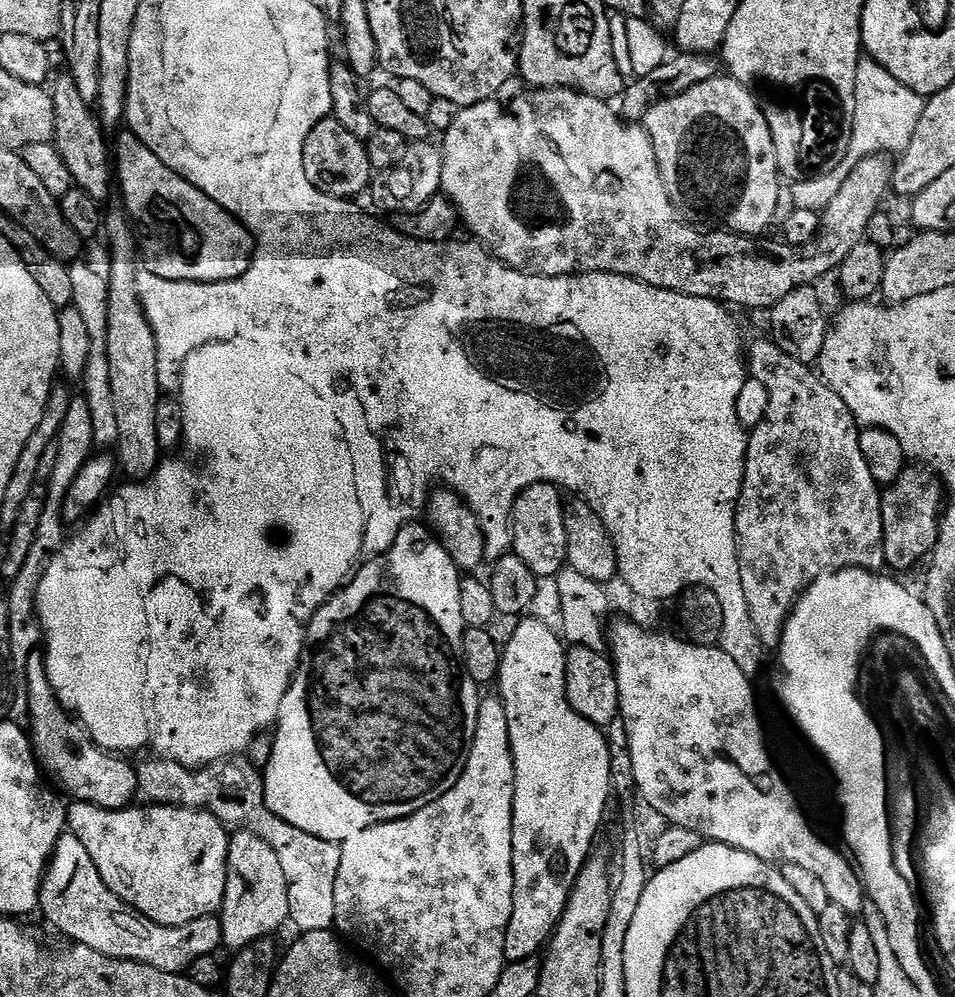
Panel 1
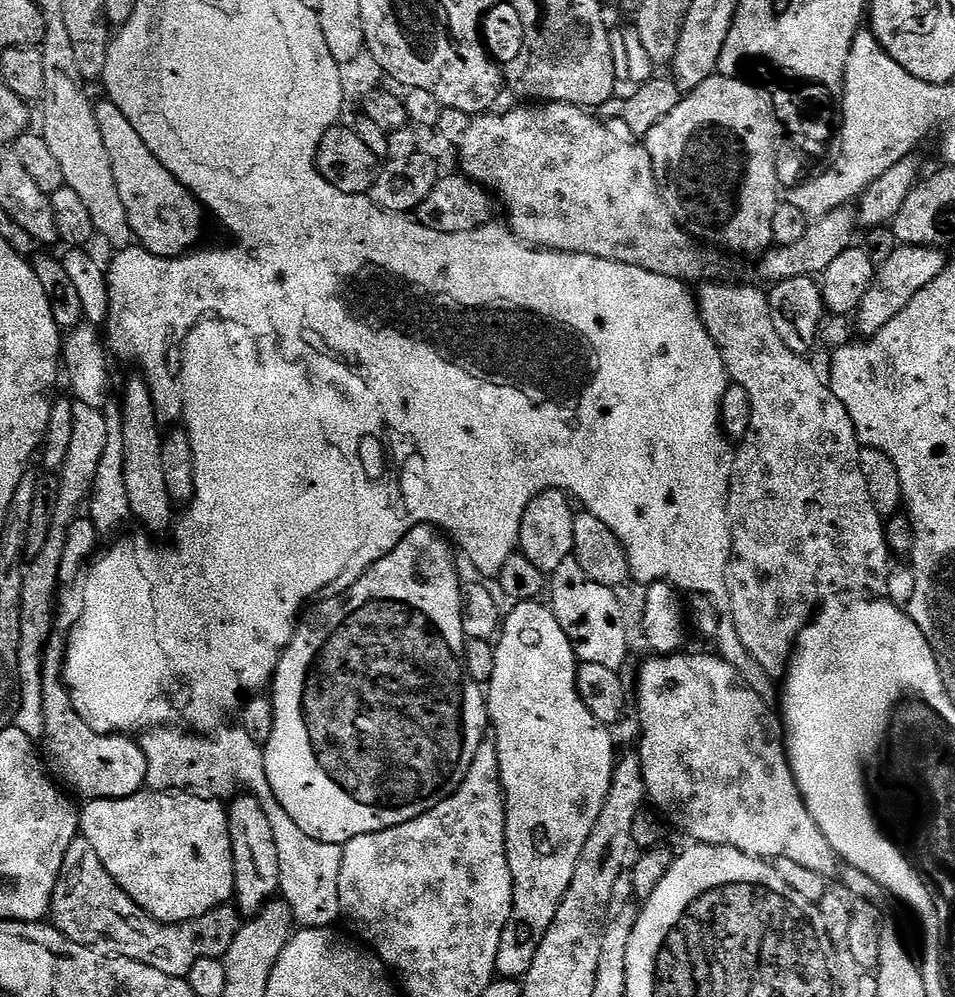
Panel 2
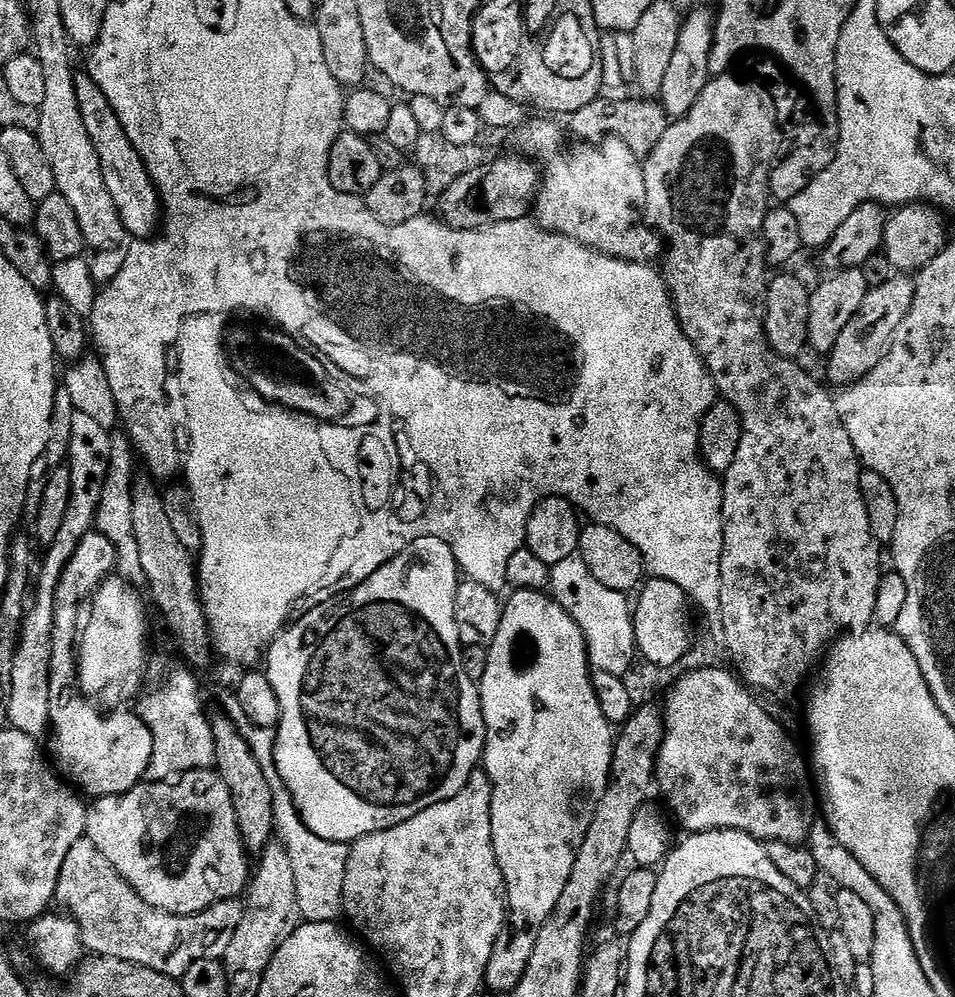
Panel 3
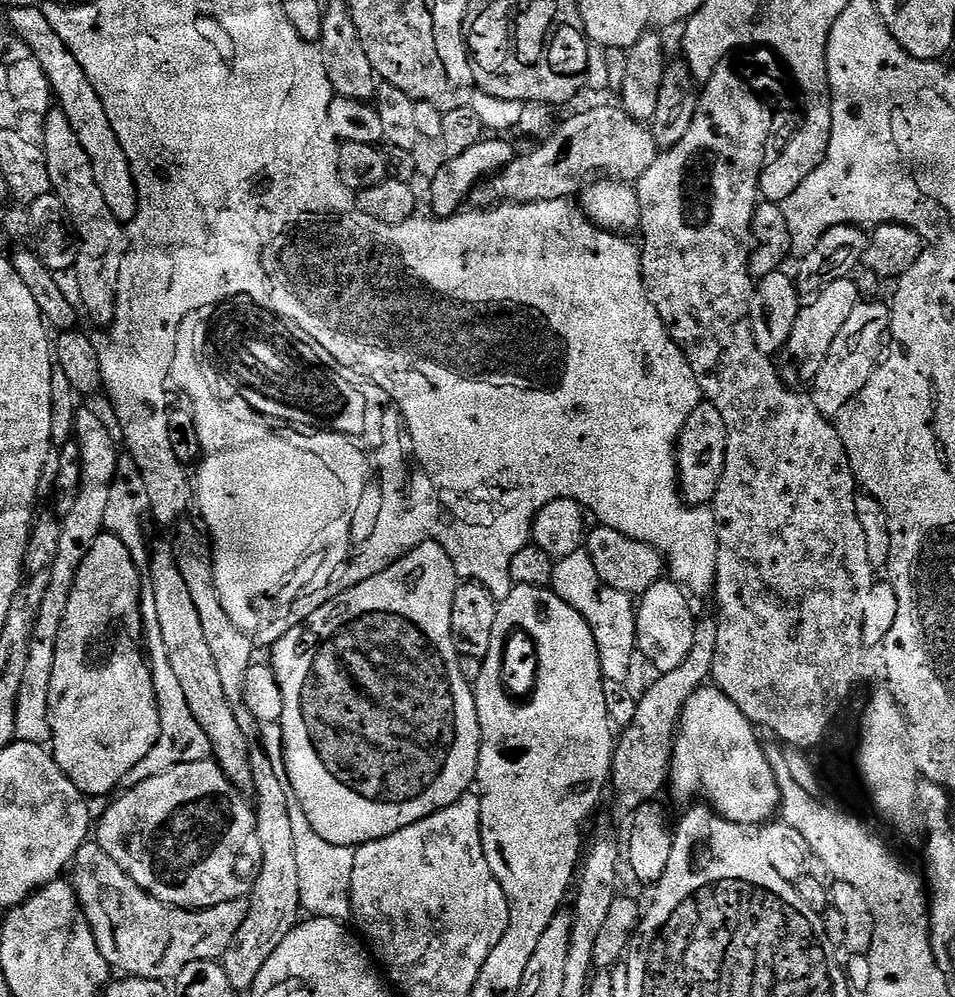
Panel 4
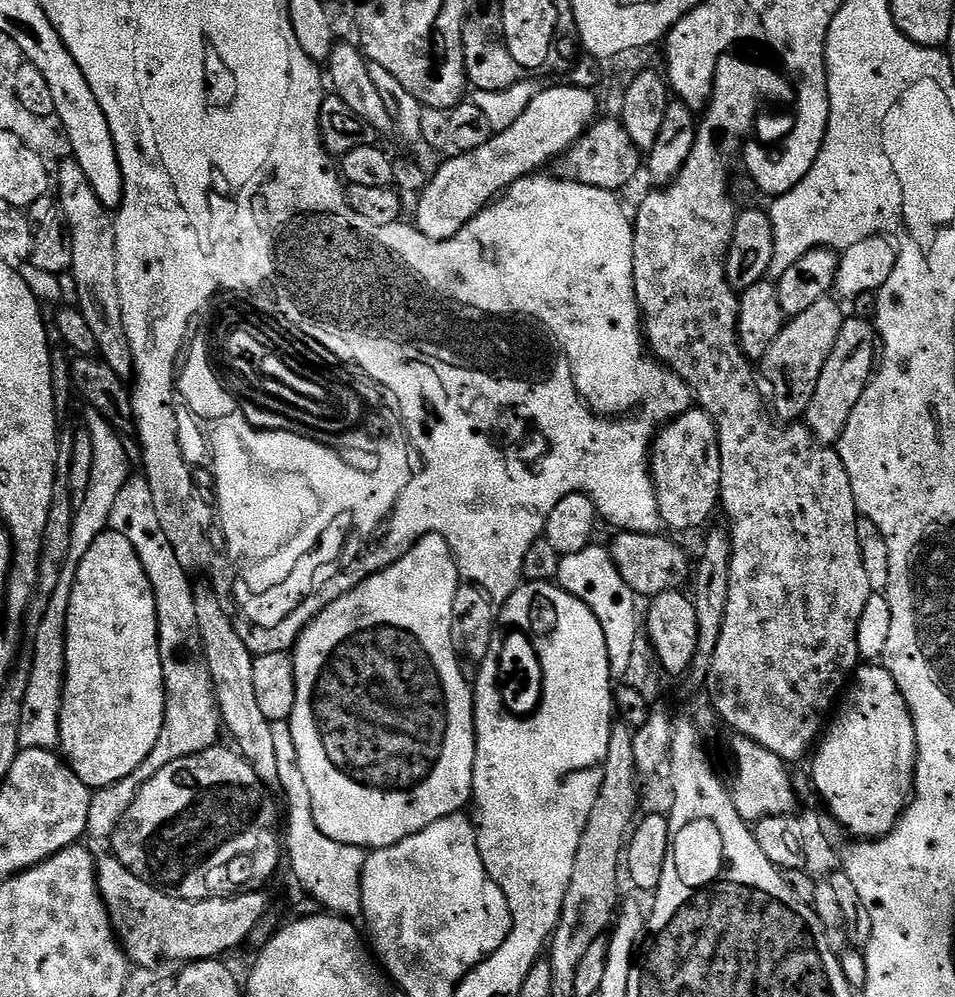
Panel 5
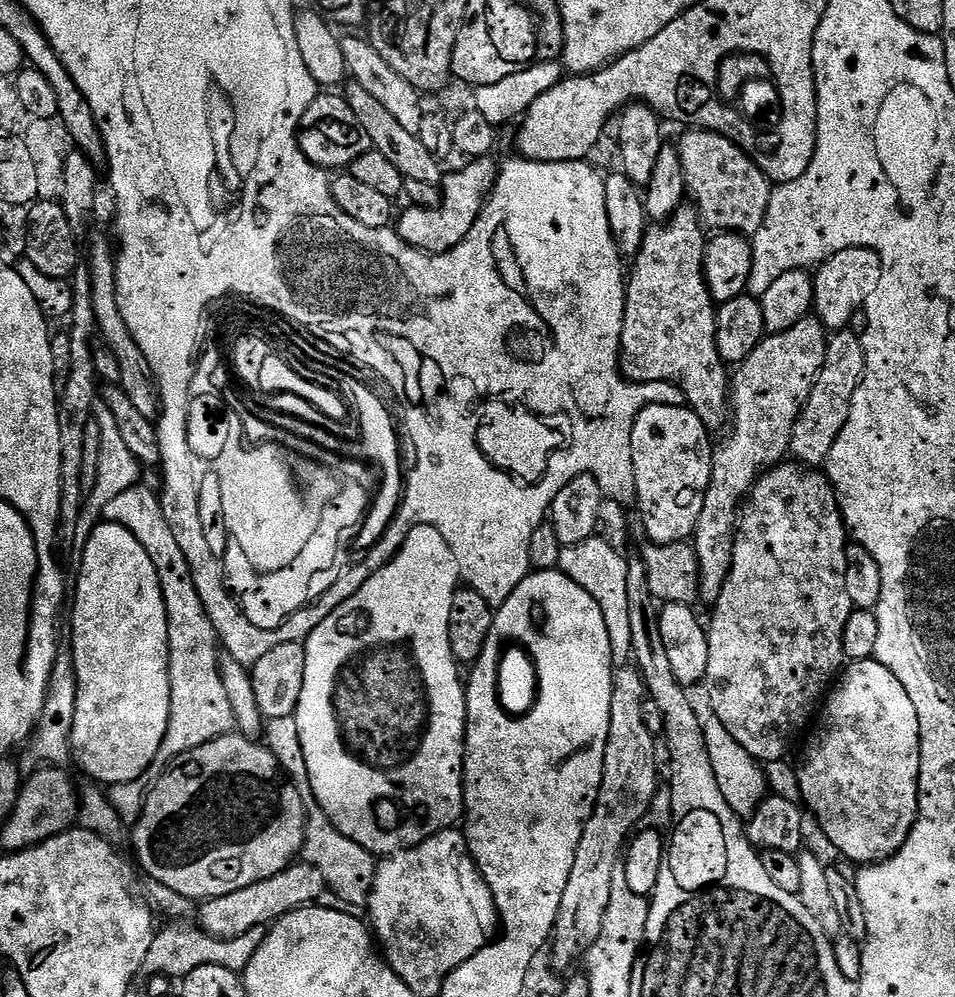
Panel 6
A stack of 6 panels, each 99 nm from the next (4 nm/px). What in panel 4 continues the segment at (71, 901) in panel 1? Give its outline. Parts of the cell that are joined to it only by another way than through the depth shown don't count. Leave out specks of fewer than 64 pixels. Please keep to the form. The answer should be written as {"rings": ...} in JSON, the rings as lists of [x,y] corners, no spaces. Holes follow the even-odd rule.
{"rings":[[[85,842],[76,851],[70,868],[70,883],[84,908],[86,918],[94,930],[102,958],[117,973],[175,981],[183,968],[199,960],[220,960],[226,954],[234,934],[246,922],[247,899],[222,902],[213,908],[175,908],[154,898],[102,846]]]}

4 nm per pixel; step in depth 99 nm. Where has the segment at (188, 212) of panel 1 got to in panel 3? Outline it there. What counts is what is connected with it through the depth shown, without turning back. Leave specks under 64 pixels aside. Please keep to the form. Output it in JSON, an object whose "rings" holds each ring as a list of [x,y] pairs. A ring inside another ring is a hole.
{"rings":[[[87,74],[77,75],[76,93],[78,110],[82,110],[82,122],[86,122],[90,142],[94,142],[94,150],[98,150],[98,162],[102,162],[106,190],[110,190],[110,198],[114,198],[114,206],[118,206],[118,214],[126,230],[134,238],[155,237],[162,224],[160,195],[156,193],[156,184],[150,178],[138,150],[134,150],[130,138],[126,138],[126,130],[122,130],[122,122],[118,122],[114,106],[106,102],[106,94],[98,90],[98,82]]]}

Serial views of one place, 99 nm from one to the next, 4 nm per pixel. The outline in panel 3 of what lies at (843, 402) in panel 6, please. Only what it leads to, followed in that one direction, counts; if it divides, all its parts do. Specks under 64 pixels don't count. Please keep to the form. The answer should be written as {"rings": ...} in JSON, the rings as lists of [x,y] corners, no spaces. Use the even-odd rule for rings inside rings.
{"rings":[[[892,274],[889,280],[880,285],[869,287],[862,306],[858,306],[858,314],[846,322],[846,330],[838,334],[838,342],[834,342],[834,350],[827,353],[829,385],[847,386],[857,384],[883,358],[892,336],[902,326],[902,318],[912,309],[916,286],[913,277],[908,274]]]}

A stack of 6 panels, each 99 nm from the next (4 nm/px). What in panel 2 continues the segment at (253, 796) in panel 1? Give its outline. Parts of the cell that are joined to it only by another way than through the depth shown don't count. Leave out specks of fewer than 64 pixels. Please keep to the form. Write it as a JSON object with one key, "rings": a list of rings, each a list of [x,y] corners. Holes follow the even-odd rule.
{"rings":[[[156,726],[145,731],[144,737],[139,737],[138,743],[142,754],[146,754],[145,785],[153,792],[170,792],[187,790],[203,794],[208,798],[232,798],[238,790],[256,796],[260,800],[266,818],[270,818],[270,830],[274,830],[274,846],[278,846],[278,862],[280,863],[279,895],[287,902],[292,911],[293,921],[300,928],[332,928],[335,920],[341,919],[340,899],[338,898],[338,878],[342,874],[342,858],[344,849],[339,844],[324,844],[321,840],[310,838],[282,810],[270,782],[266,778],[266,762],[263,747],[250,738],[240,726],[234,726],[229,732],[217,731],[215,734],[193,734],[191,731],[179,732],[176,726]]]}

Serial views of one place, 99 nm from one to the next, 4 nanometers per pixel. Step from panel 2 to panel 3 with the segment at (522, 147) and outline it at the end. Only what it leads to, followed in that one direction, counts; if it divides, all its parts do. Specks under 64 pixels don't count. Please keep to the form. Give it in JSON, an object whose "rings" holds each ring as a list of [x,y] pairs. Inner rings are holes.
{"rings":[[[548,118],[536,119],[540,120],[524,132],[523,151],[542,165],[540,191],[534,201],[534,216],[539,227],[568,236],[618,260],[647,265],[659,261],[662,240],[644,215],[644,165],[636,153],[619,142],[612,142],[608,149],[592,142],[576,142],[571,152],[564,148],[564,136],[558,125],[551,124]]]}

